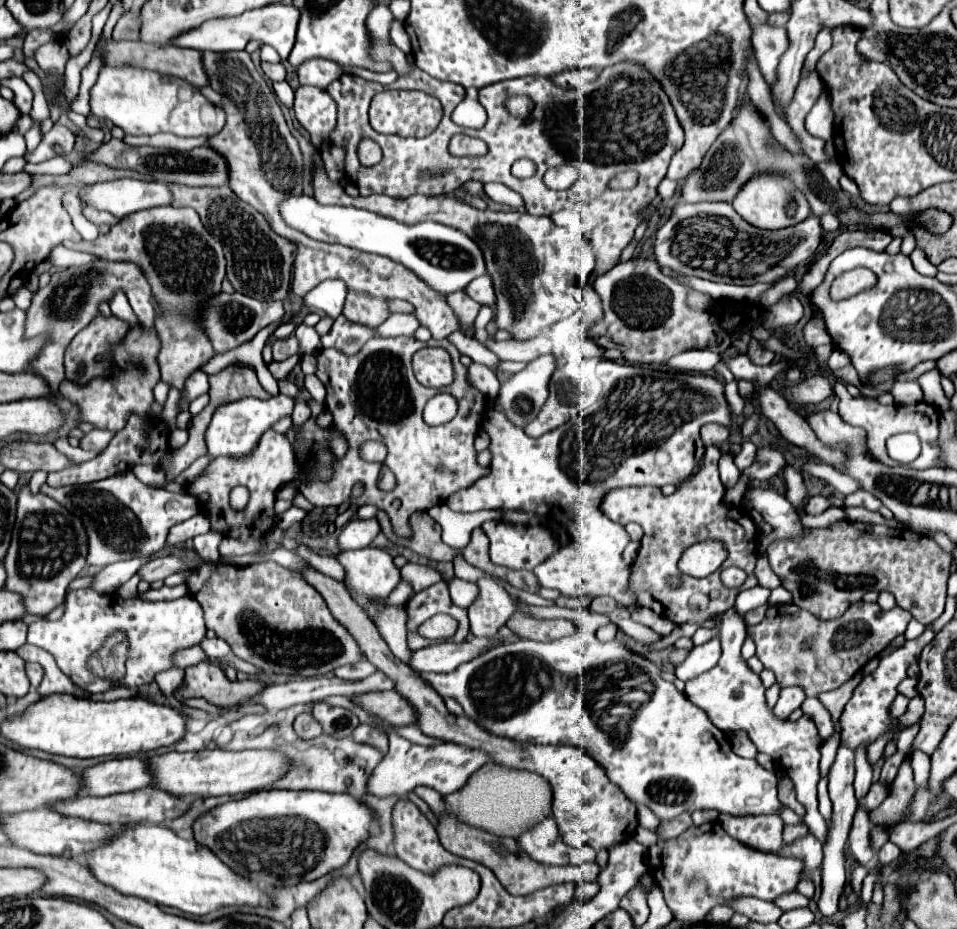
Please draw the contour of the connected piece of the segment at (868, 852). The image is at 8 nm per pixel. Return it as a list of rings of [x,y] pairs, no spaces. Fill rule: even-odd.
[[[859,806],[853,820],[851,834],[849,834],[849,850],[853,852],[859,864],[869,864],[875,856],[873,850],[869,848],[869,828],[871,828],[869,812],[865,806]]]

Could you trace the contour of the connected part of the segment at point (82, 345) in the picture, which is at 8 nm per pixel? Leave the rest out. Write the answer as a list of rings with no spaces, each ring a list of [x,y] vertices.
[[[97,314],[93,322],[87,328],[83,328],[67,346],[65,376],[69,380],[75,380],[75,376],[81,374],[83,368],[87,380],[91,380],[93,376],[105,372],[103,364],[97,364],[95,358],[105,356],[105,352],[109,352],[109,344],[113,344],[113,340],[121,340],[121,336],[125,336],[127,330],[127,322],[115,316],[105,318],[103,314]]]

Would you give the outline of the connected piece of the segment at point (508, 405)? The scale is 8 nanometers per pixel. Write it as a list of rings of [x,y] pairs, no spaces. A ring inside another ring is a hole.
[[[539,356],[527,368],[513,374],[499,390],[505,416],[519,428],[531,422],[549,396],[549,380],[555,370],[553,356]]]

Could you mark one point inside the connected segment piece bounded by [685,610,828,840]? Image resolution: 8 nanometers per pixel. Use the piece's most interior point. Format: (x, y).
(732, 694)

